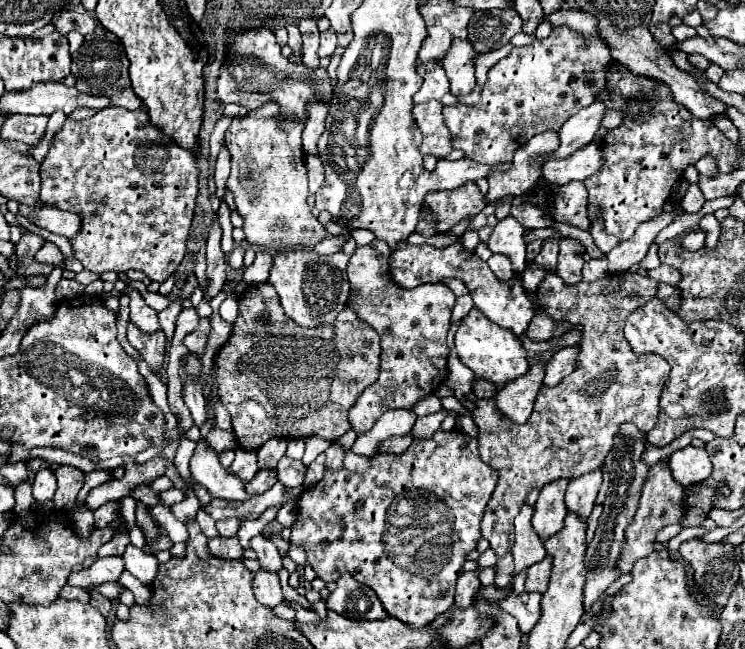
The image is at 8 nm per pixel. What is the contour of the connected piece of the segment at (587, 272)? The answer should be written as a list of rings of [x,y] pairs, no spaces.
[[[589,260],[583,266],[583,280],[599,280],[599,276],[607,276],[608,260]]]

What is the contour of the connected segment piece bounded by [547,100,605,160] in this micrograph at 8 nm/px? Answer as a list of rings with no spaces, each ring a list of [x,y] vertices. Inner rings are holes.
[[[597,100],[591,106],[579,110],[575,116],[571,116],[563,124],[563,128],[559,132],[559,138],[561,138],[559,148],[547,160],[567,158],[575,150],[587,146],[595,138],[597,130],[601,128],[603,116],[605,116],[605,104],[603,102],[597,102]]]

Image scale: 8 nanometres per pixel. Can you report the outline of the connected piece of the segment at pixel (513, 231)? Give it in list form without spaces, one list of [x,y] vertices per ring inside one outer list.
[[[508,216],[497,223],[488,240],[488,247],[493,253],[509,256],[515,274],[521,274],[527,266],[524,232],[525,228]]]

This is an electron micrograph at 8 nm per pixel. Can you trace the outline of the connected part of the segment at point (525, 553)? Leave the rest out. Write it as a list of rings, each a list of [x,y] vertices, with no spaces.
[[[525,504],[515,518],[515,544],[513,544],[513,558],[515,558],[515,570],[521,572],[529,568],[531,564],[537,564],[545,558],[545,548],[541,538],[531,526],[531,508]]]

